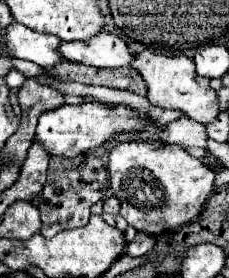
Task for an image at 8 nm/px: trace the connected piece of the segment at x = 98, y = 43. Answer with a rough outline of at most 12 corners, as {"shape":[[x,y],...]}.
{"shape":[[115,34],[61,42],[61,56],[95,68],[129,66],[133,54]]}

